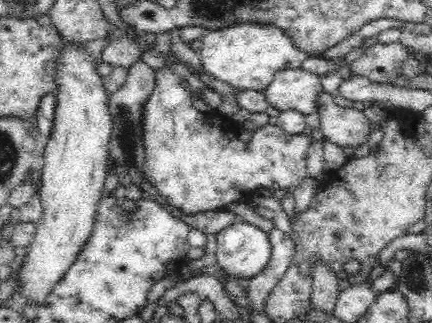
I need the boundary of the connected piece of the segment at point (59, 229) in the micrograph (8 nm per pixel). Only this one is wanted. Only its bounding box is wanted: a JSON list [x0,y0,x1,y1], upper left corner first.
[16,48,112,306]

